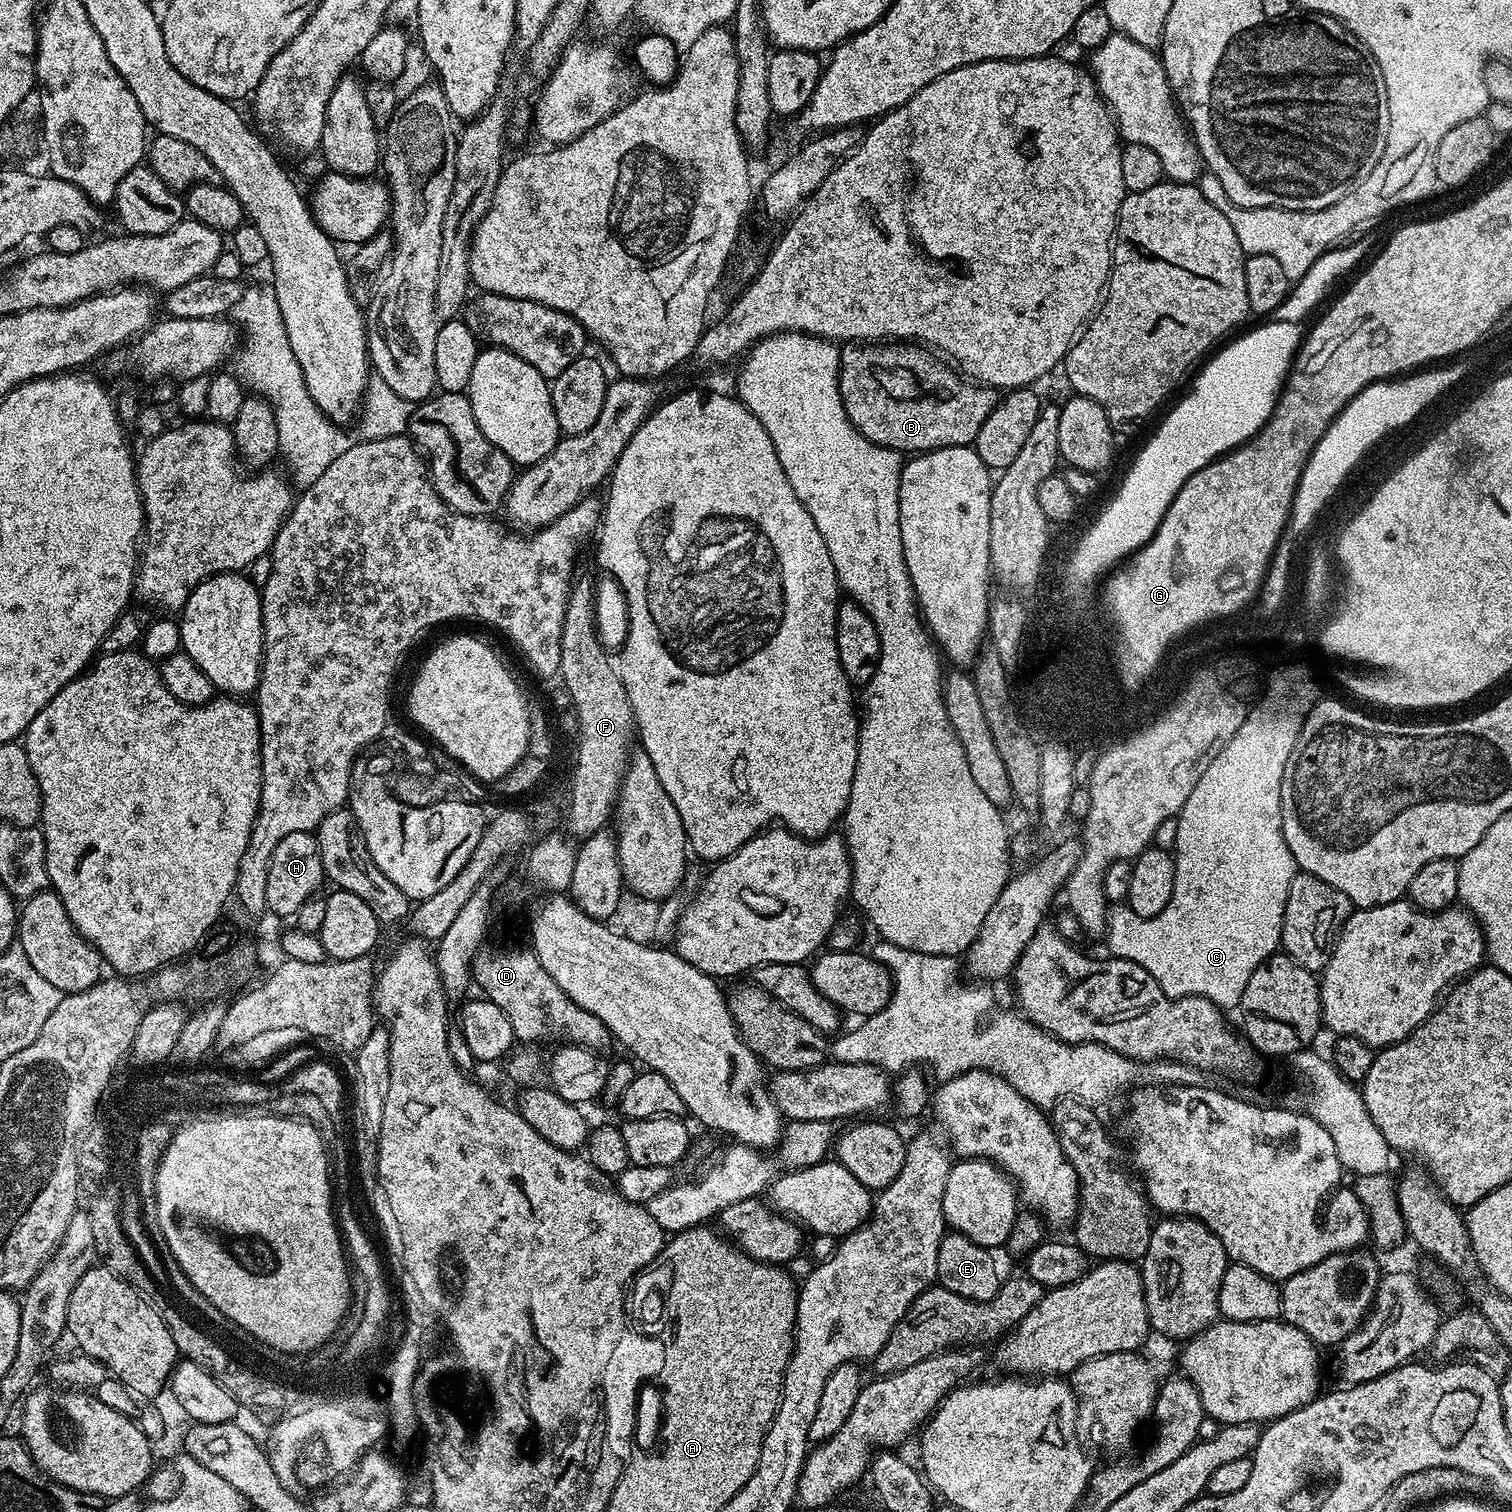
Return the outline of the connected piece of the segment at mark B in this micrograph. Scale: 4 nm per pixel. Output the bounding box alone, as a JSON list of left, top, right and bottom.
[840,342,997,454]

